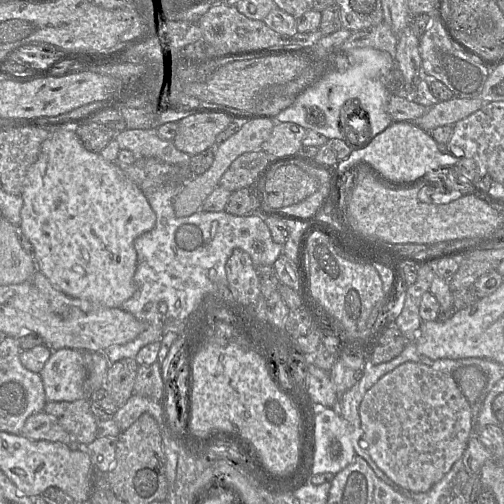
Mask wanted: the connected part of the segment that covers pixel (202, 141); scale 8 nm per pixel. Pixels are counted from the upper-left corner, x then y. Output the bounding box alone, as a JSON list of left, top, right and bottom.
[173,113,233,156]

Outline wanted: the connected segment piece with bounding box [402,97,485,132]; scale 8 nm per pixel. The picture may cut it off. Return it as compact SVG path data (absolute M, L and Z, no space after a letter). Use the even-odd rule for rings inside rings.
M453 97L452 99L447 101L439 101L434 106L429 107L427 109L427 112L415 121L402 121L402 122L413 122L423 130L431 132L433 129L439 126L454 125L459 120L468 117L472 113L482 108L484 103L485 102L480 97L470 98L470 99Z

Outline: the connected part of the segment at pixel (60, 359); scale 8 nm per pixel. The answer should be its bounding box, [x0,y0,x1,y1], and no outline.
[39,348,87,402]

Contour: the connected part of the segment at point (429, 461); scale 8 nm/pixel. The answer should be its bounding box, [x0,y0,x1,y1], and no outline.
[359,362,472,493]

